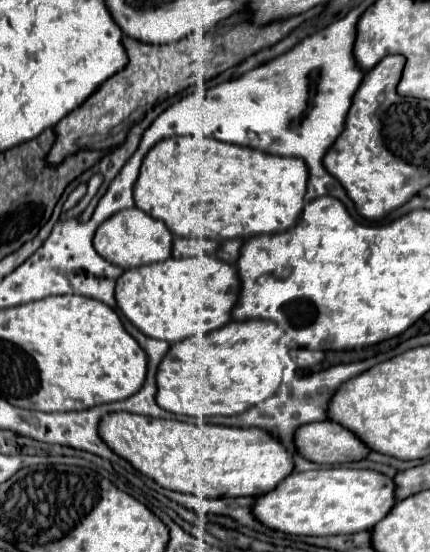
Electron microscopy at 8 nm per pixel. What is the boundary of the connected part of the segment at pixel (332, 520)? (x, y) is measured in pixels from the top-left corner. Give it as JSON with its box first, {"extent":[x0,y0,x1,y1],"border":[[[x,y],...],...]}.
{"extent":[252,466,394,535],"border":[[[349,466],[290,473],[276,489],[256,497],[252,515],[266,527],[286,535],[344,535],[370,531],[394,505],[392,479]]]}

